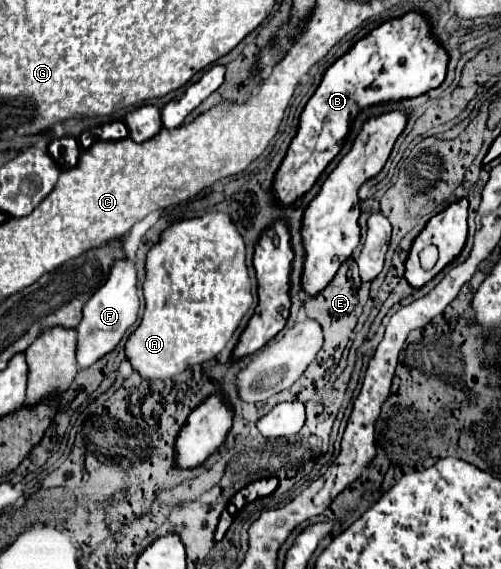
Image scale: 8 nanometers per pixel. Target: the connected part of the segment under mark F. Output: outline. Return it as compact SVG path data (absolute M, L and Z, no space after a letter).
M131 259L115 261L107 283L99 291L95 291L93 297L83 305L83 319L77 325L77 365L79 369L91 367L101 357L111 353L119 345L127 329L137 321L139 297L135 289L137 289L135 263Z

